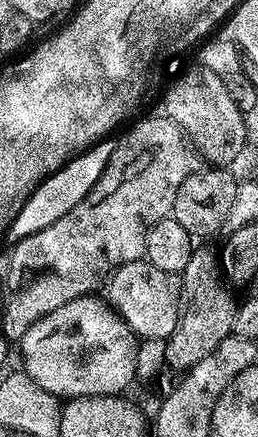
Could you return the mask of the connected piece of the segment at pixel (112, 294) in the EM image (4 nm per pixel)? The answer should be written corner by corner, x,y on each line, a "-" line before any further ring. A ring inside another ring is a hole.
141,258
112,269
106,277
103,292
107,307
140,340
165,341
174,330
174,322
178,320
180,297
180,277
177,273
158,270
158,266

